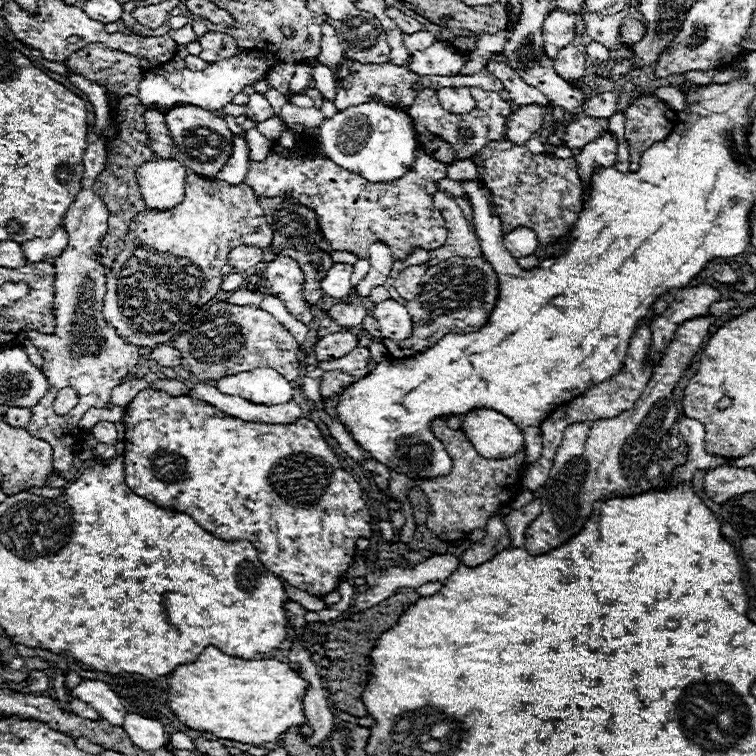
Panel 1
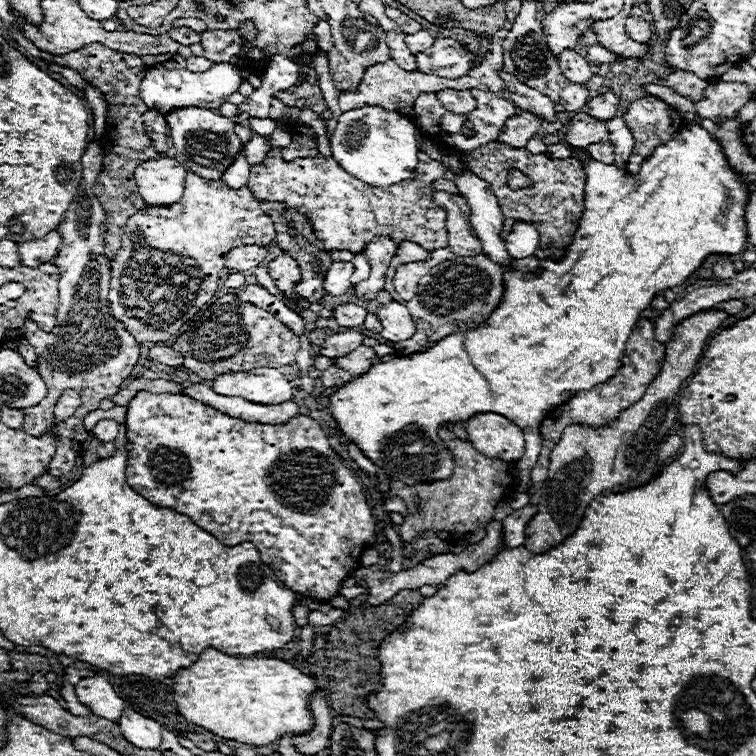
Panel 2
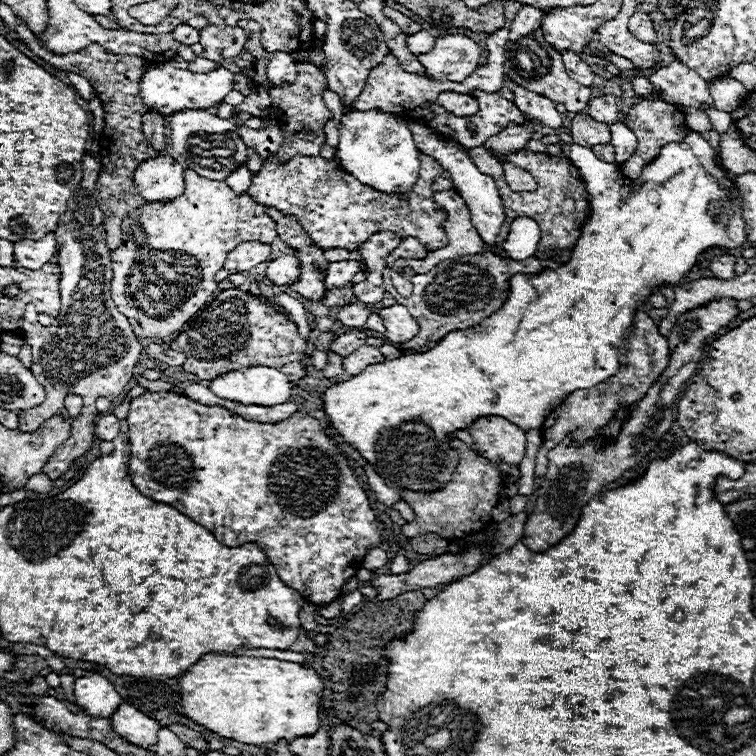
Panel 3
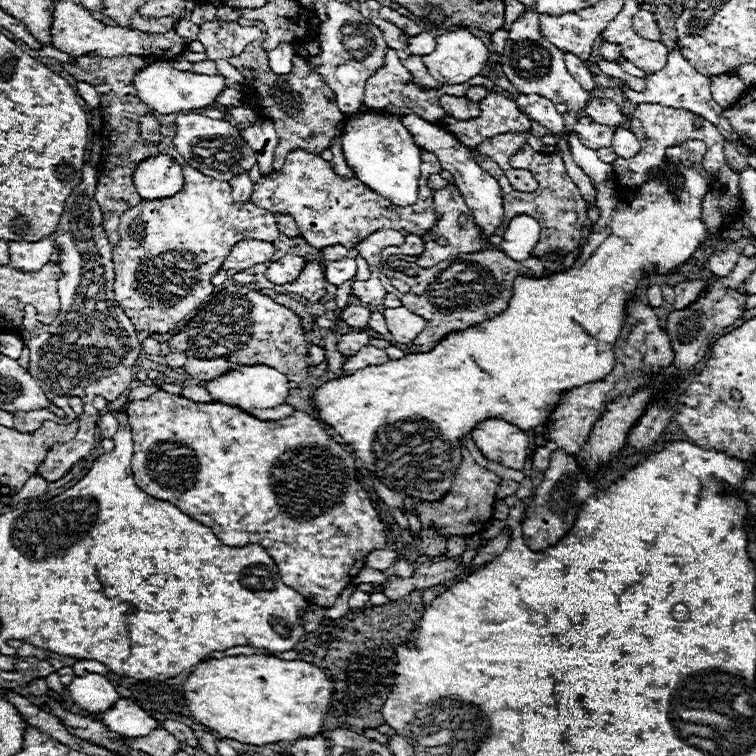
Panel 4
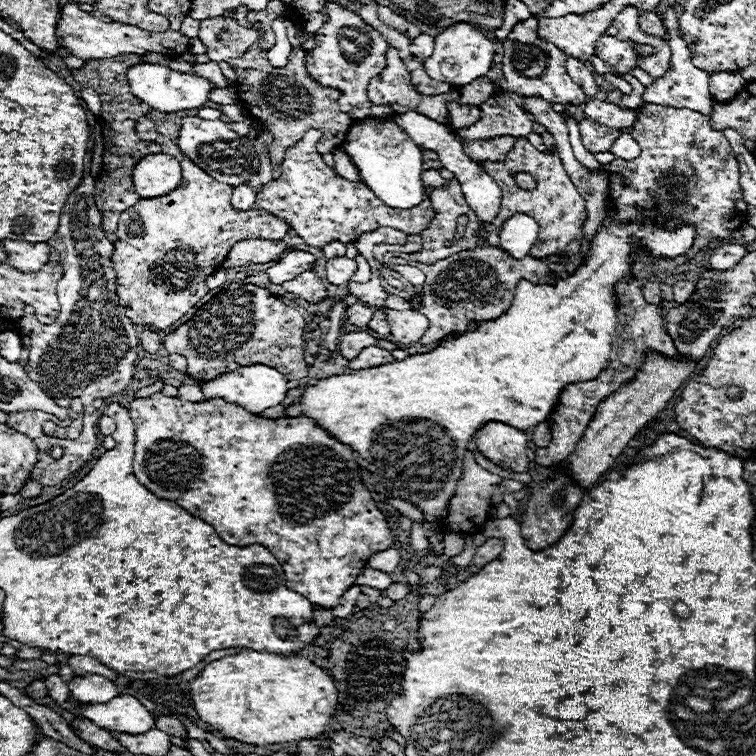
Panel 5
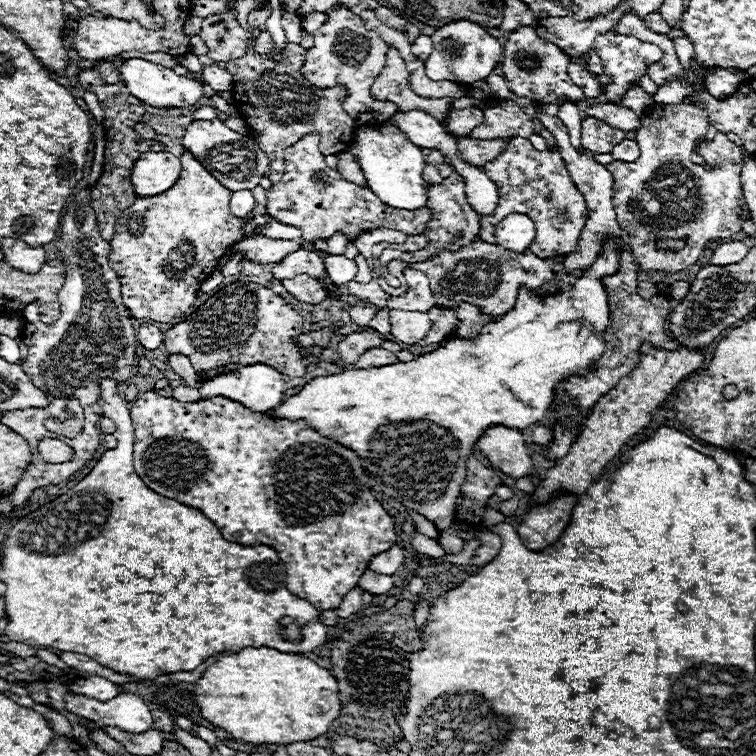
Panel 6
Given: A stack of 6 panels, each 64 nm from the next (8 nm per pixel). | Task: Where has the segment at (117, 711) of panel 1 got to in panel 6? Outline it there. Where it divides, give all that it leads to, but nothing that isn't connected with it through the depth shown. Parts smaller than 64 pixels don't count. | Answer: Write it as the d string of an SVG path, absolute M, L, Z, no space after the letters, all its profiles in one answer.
M100 676L76 678L68 686L74 694L86 694L88 698L94 698L100 702L108 702L110 698L116 698L116 694L118 694L118 686L106 678L100 678Z

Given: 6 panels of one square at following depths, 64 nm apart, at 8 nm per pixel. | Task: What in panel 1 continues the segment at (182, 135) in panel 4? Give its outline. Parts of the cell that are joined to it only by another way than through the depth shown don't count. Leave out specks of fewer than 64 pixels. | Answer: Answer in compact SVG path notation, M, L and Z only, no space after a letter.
M180 104L180 106L172 108L166 114L166 126L168 126L168 130L170 130L172 138L174 138L174 144L178 146L178 150L182 154L180 162L186 168L194 170L198 176L214 178L218 174L218 170L222 170L226 160L230 158L232 132L224 124L224 120L216 118L210 110L190 106L190 104Z

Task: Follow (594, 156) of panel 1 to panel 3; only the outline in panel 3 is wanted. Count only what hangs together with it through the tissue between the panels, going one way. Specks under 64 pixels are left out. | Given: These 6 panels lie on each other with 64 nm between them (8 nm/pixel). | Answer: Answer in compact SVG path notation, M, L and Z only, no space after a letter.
M598 144L592 146L592 152L602 160L602 162L614 162L614 146L612 144Z

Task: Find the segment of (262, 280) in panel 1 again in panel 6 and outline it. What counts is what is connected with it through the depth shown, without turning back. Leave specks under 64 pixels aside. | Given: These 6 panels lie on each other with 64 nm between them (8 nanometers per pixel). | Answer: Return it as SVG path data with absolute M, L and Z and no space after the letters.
M300 248L300 250L288 254L284 260L280 260L272 268L272 276L280 282L286 278L294 278L298 274L310 274L324 284L324 278L322 278L324 276L324 262L322 262L322 258L314 252Z

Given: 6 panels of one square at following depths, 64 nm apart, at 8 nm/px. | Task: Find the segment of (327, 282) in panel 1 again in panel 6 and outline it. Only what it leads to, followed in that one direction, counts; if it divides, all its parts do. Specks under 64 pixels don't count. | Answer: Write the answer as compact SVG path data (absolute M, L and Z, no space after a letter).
M326 256L324 258L324 268L326 268L326 274L328 274L330 282L336 284L336 286L348 284L358 272L356 262L346 258L346 256Z

